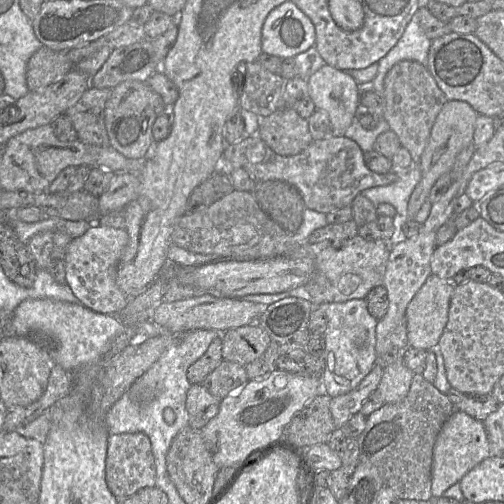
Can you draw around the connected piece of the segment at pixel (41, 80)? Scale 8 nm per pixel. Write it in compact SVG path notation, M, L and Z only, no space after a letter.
M42 46L29 59L26 81L30 92L41 91L60 81L74 68L66 52Z

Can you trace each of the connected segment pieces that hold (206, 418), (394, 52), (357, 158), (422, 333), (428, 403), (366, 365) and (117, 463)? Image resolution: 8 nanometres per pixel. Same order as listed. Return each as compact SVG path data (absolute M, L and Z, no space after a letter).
M192 384L186 394L189 426L203 428L218 413L220 402L202 384Z
M419 10L407 25L398 43L379 60L378 72L370 88L380 97L384 96L384 80L389 70L403 60L416 61L428 67L428 54L432 40L421 29Z
M250 135L236 144L225 145L222 162L231 168L243 168L258 181L279 180L294 186L301 194L304 203L310 209L324 214L331 213L346 206L351 206L353 199L364 190L377 186L386 186L397 178L396 172L378 174L371 171L364 162L364 152L360 146L346 136L331 136L314 140L305 150L294 156L277 154L259 135Z
M430 275L406 309L407 336L411 347L431 350L441 338L448 321L454 284Z
M414 374L407 396L397 403L385 403L371 413L366 420L363 432L357 438L359 461L375 467L385 487L390 488L398 499L431 500L431 472L433 448L444 422L454 412L455 406L446 394L441 393L422 374Z
M365 299L322 303L314 306L320 308L327 317L322 383L324 392L333 398L354 389L376 364L377 320L369 314Z
M141 432L110 435L105 460L105 479L110 492L121 500L140 489L156 487L156 467L149 438Z

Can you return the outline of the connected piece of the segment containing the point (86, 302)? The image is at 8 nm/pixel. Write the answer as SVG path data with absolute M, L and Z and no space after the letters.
M96 221L83 235L70 242L64 258L66 284L82 305L109 315L116 315L127 306L129 298L118 287L116 279L118 264L128 241L126 230L103 226Z

